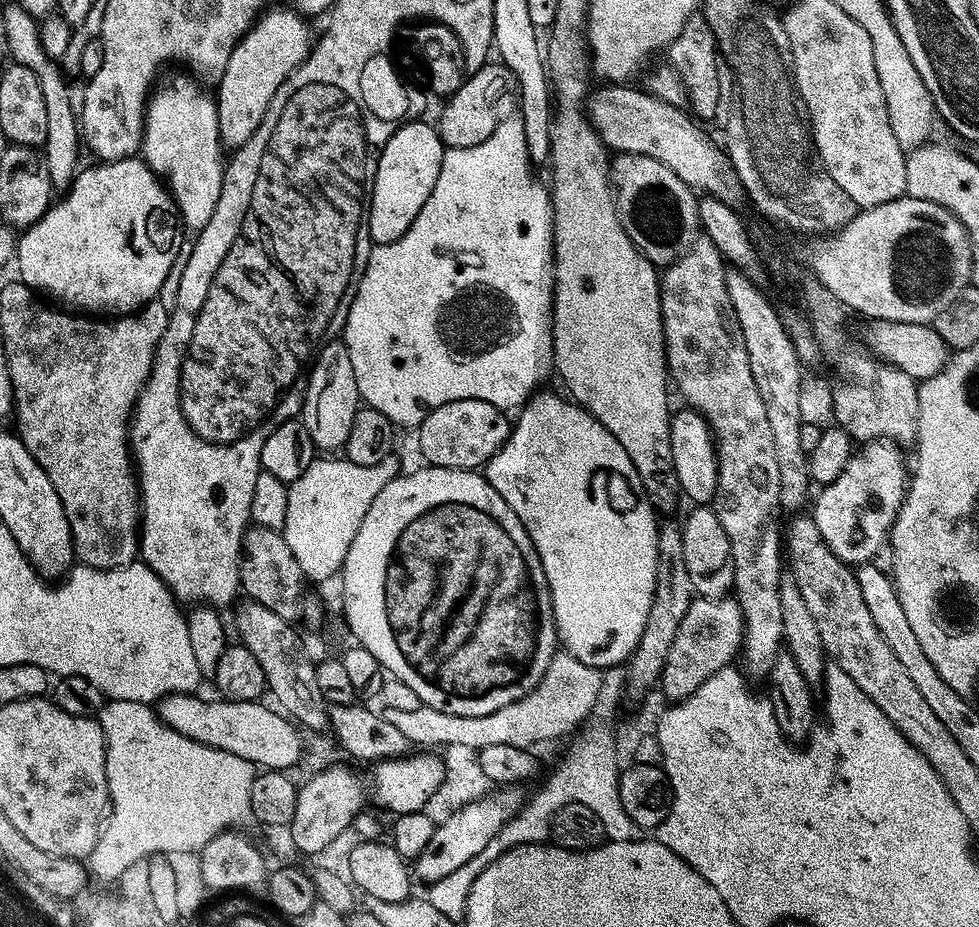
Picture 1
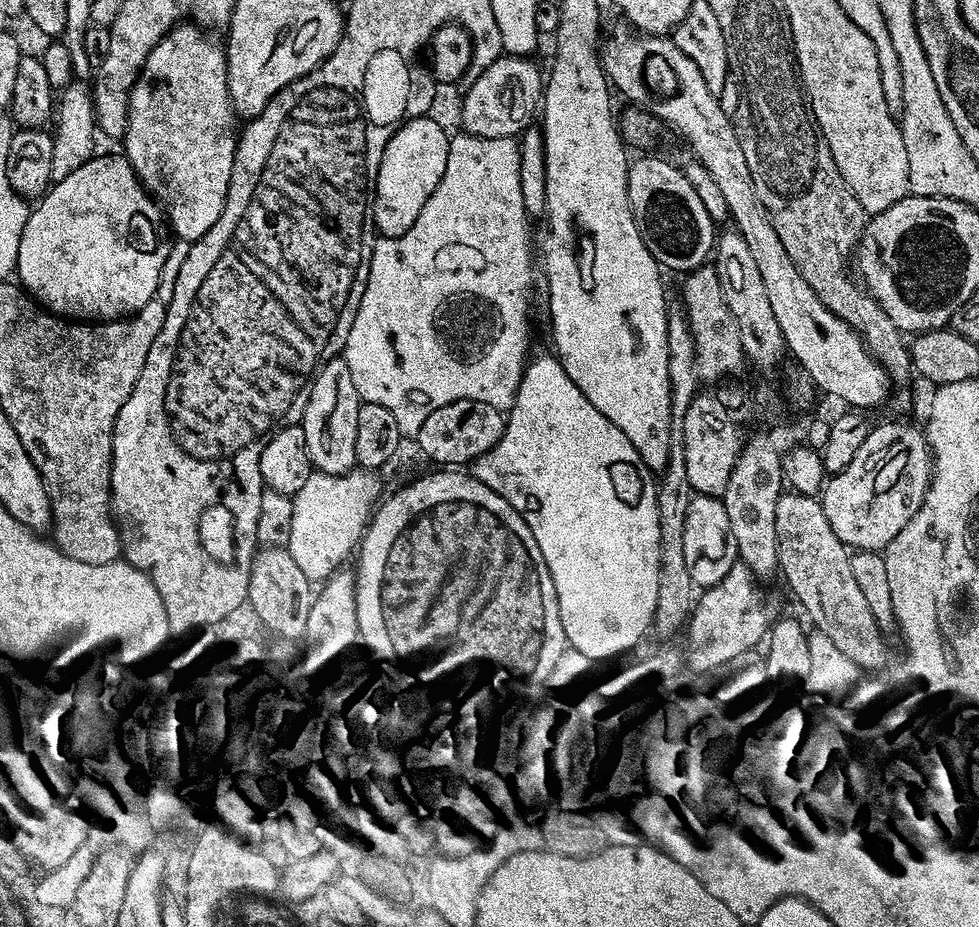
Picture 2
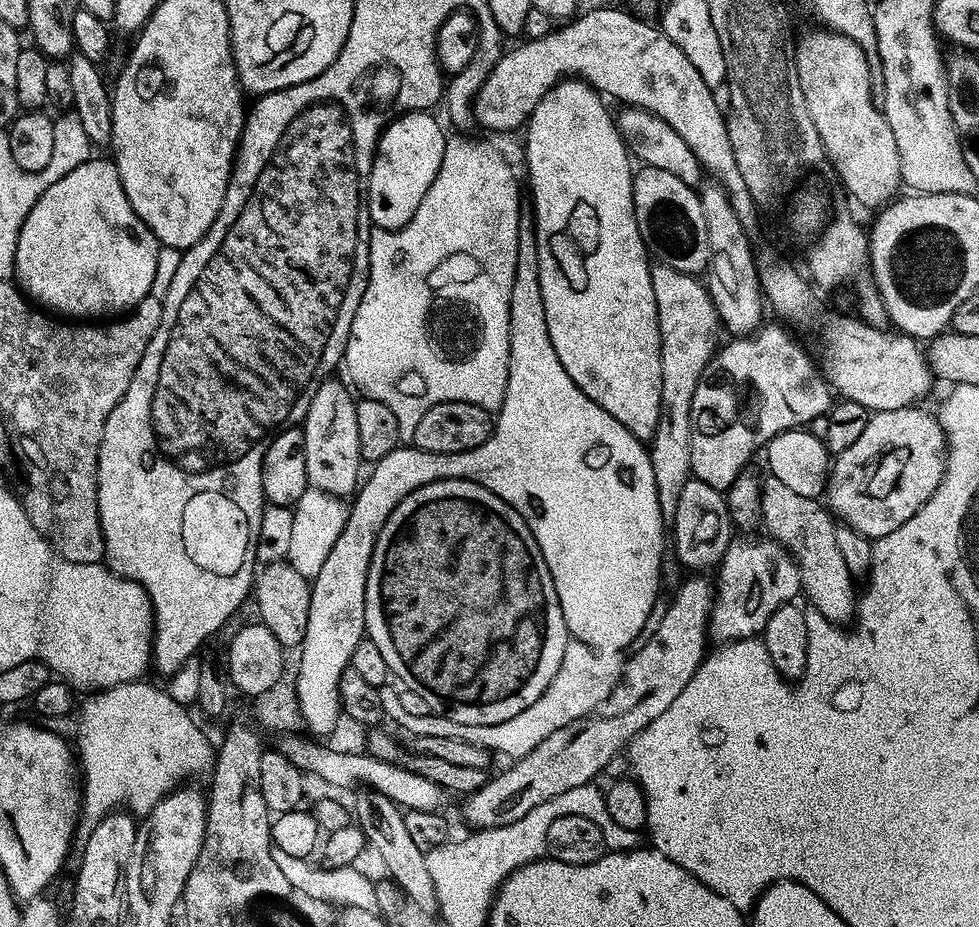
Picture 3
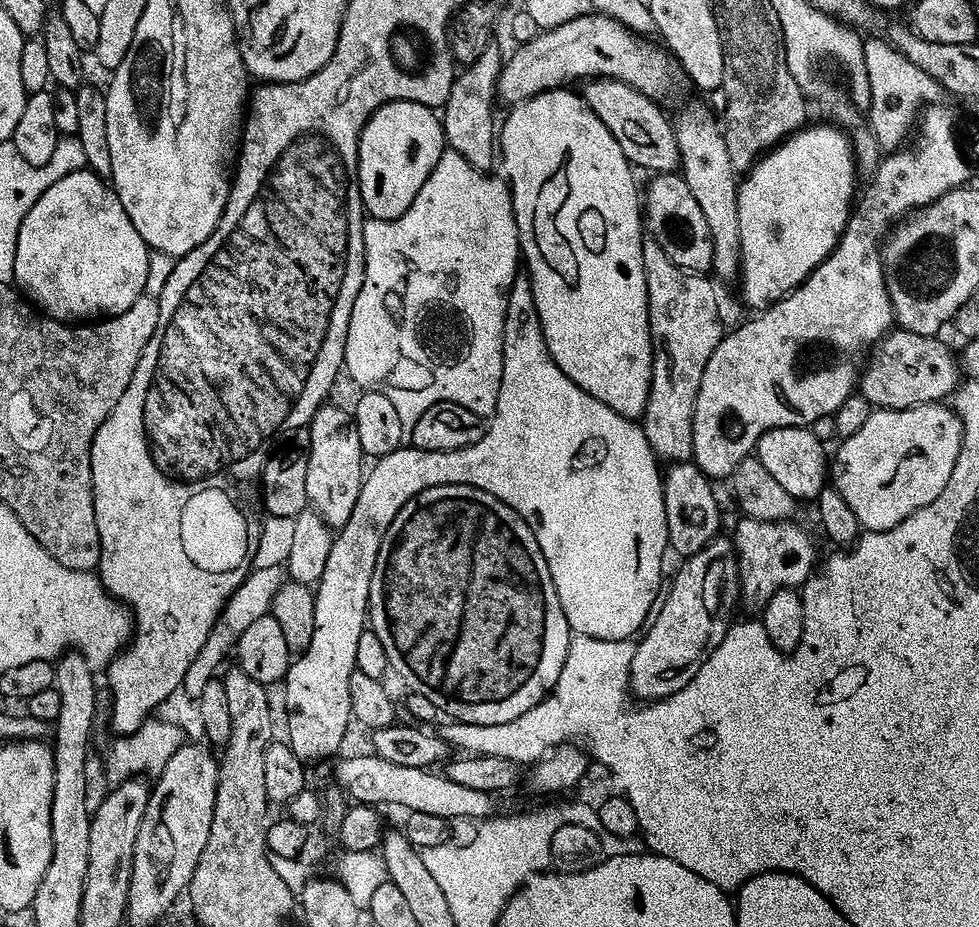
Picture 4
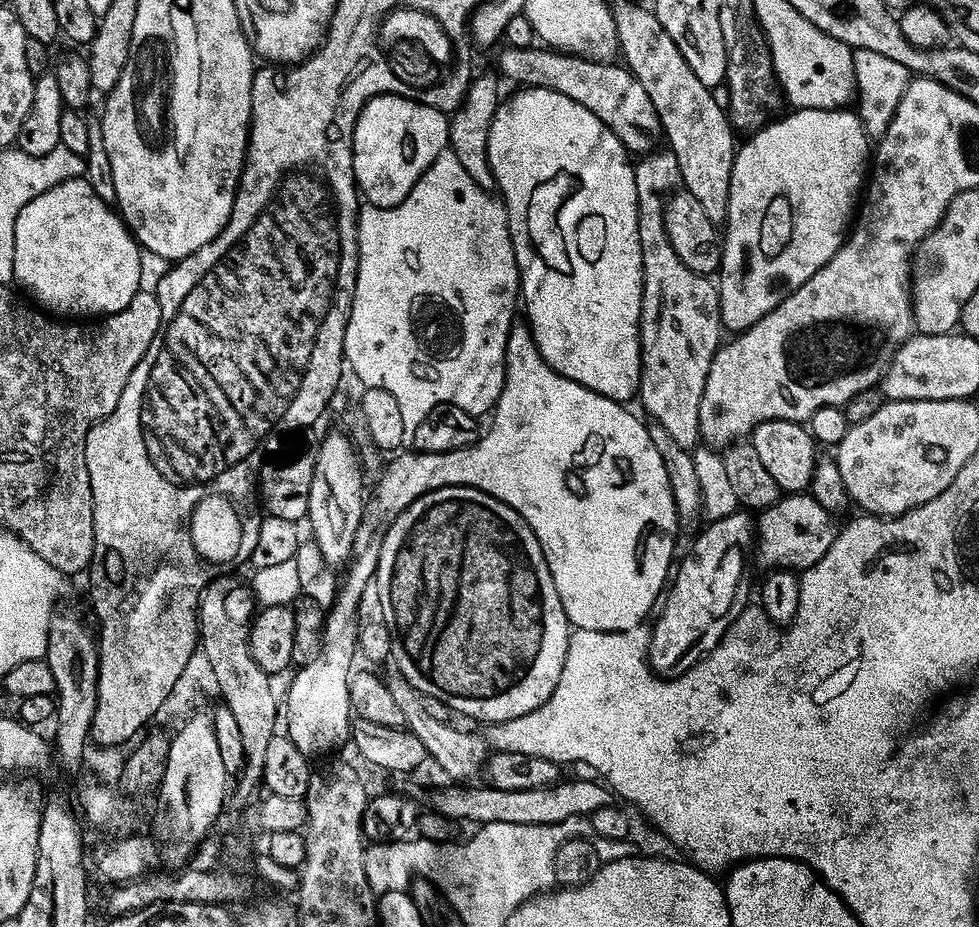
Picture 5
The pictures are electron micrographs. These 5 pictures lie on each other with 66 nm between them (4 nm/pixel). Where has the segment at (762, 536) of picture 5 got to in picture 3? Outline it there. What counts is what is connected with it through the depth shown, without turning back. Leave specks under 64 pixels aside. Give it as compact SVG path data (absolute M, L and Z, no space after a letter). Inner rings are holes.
M738 538L733 539L731 544L725 550L722 555L722 559L719 561L718 568L720 568L720 584L718 580L718 587L714 592L714 603L712 606L712 611L710 613L710 624L716 632L721 637L719 638L724 642L731 642L733 640L747 640L749 638L755 637L757 634L763 633L766 622L770 618L770 614L774 614L774 610L778 610L783 604L795 601L801 595L802 589L800 586L800 571L796 565L795 559L790 555L787 549L783 548L781 544L776 543L775 540L771 538L763 538L764 540L738 540Z

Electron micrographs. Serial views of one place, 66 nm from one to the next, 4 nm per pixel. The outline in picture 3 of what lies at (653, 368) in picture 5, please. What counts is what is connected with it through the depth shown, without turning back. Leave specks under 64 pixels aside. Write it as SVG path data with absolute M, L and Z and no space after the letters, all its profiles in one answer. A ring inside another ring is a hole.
M652 268L654 302L658 314L660 331L660 361L662 362L662 390L660 391L660 419L651 433L650 455L660 512L672 518L678 506L679 492L690 479L690 438L692 419L690 406L694 394L701 387L700 375L707 364L713 363L718 351L716 331L721 331L720 315L712 301L712 295L703 283L700 284L690 272L679 272L673 268Z

